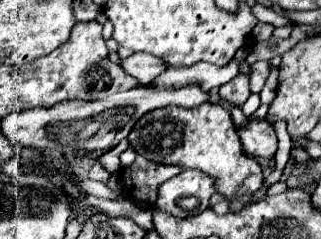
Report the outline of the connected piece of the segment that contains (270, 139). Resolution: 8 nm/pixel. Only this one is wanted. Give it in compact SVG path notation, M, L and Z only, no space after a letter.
M249 119L247 127L241 127L237 131L239 131L239 137L241 137L243 149L249 155L273 161L275 151L277 151L277 135L267 121Z

